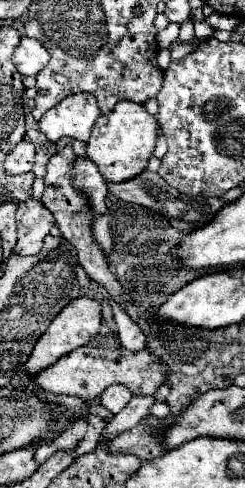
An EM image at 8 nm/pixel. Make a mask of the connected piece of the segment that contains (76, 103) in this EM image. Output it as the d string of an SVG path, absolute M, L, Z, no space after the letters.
M82 91L78 95L70 95L70 99L62 99L58 107L46 111L46 115L38 121L38 129L52 143L60 137L72 137L86 143L90 129L100 115L94 95L86 95L86 91Z

